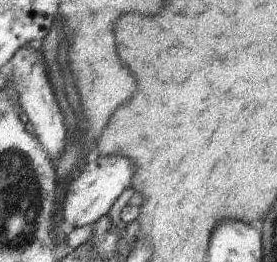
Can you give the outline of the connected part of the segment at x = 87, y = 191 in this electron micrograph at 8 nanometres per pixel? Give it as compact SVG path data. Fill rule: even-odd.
M113 154L103 157L93 155L67 186L61 205L63 223L73 225L74 229L81 228L109 214L109 210L121 193L131 186L133 175L135 175L135 167L131 159Z

